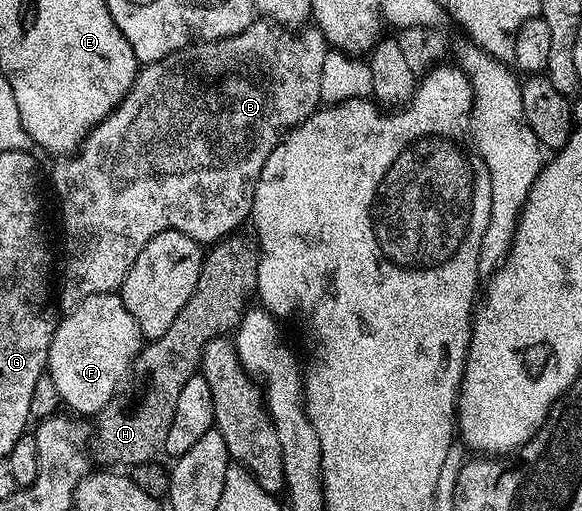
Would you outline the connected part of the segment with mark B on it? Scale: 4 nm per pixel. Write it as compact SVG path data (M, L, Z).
M256 19L252 21L249 27L245 27L245 31L241 31L237 35L232 37L220 37L218 41L201 41L198 43L192 43L179 49L176 53L171 53L165 59L160 61L152 61L144 64L140 68L139 72L135 74L135 82L131 84L131 89L123 98L120 103L103 121L98 121L94 127L91 128L90 133L84 138L83 144L79 146L77 152L74 155L63 155L58 158L59 161L51 169L51 189L53 190L54 196L58 196L60 193L75 193L75 197L71 197L71 201L83 201L83 209L95 209L95 205L91 205L91 201L99 201L99 209L111 209L111 201L119 201L119 197L115 197L115 193L143 193L143 197L151 197L151 234L157 235L161 231L166 229L176 229L181 231L185 235L189 235L193 240L200 243L214 243L221 240L222 237L234 234L235 229L242 221L246 222L251 215L251 204L253 203L253 195L255 194L255 181L261 175L261 171L265 167L265 159L269 159L269 155L277 147L277 143L282 141L285 134L294 129L296 125L300 125L302 121L307 118L310 113L315 112L316 109L320 108L321 100L321 65L325 60L325 55L329 50L327 40L323 37L322 31L314 27L299 27L291 28L285 25L279 25L276 21L270 19Z

